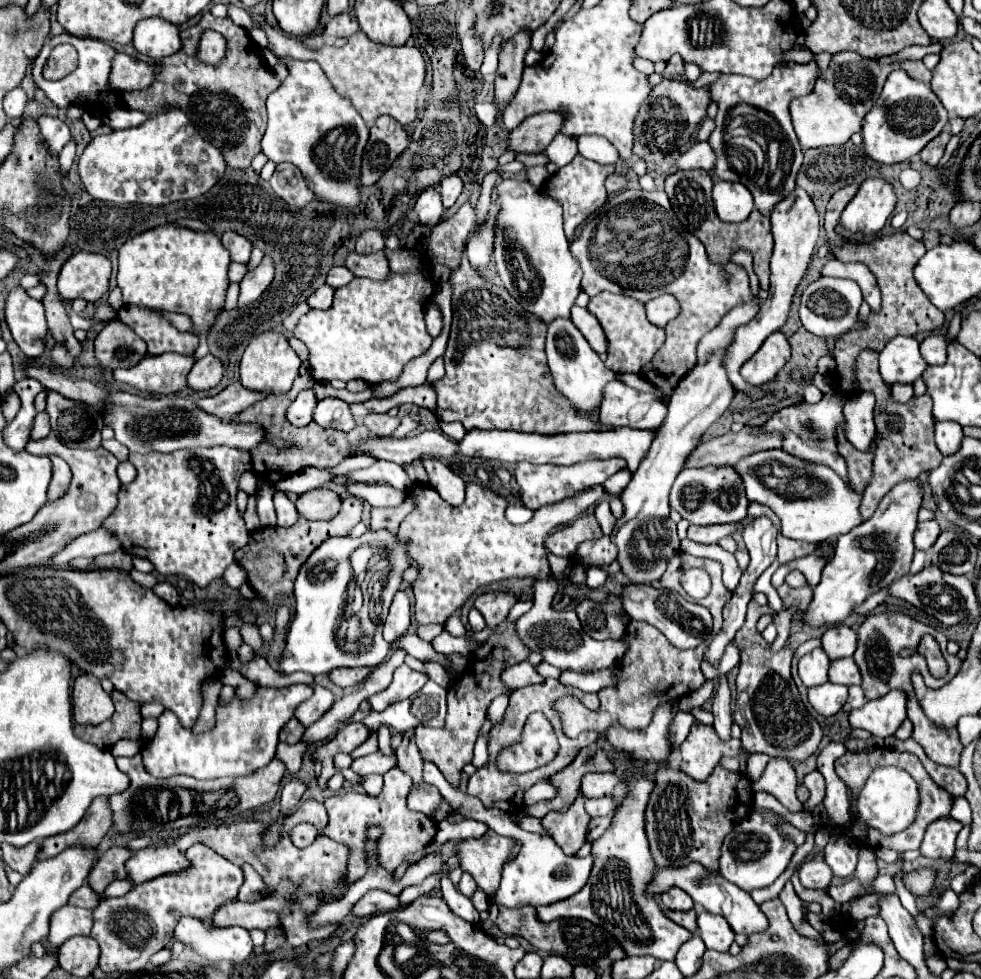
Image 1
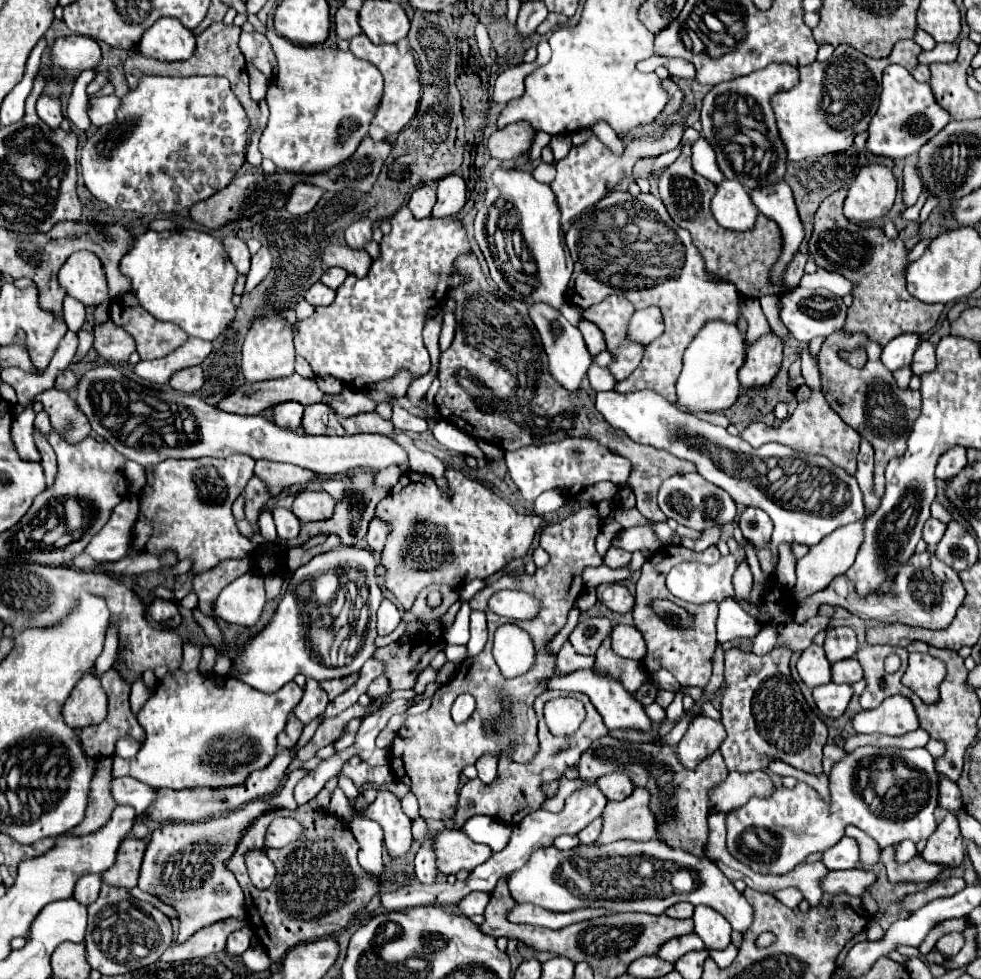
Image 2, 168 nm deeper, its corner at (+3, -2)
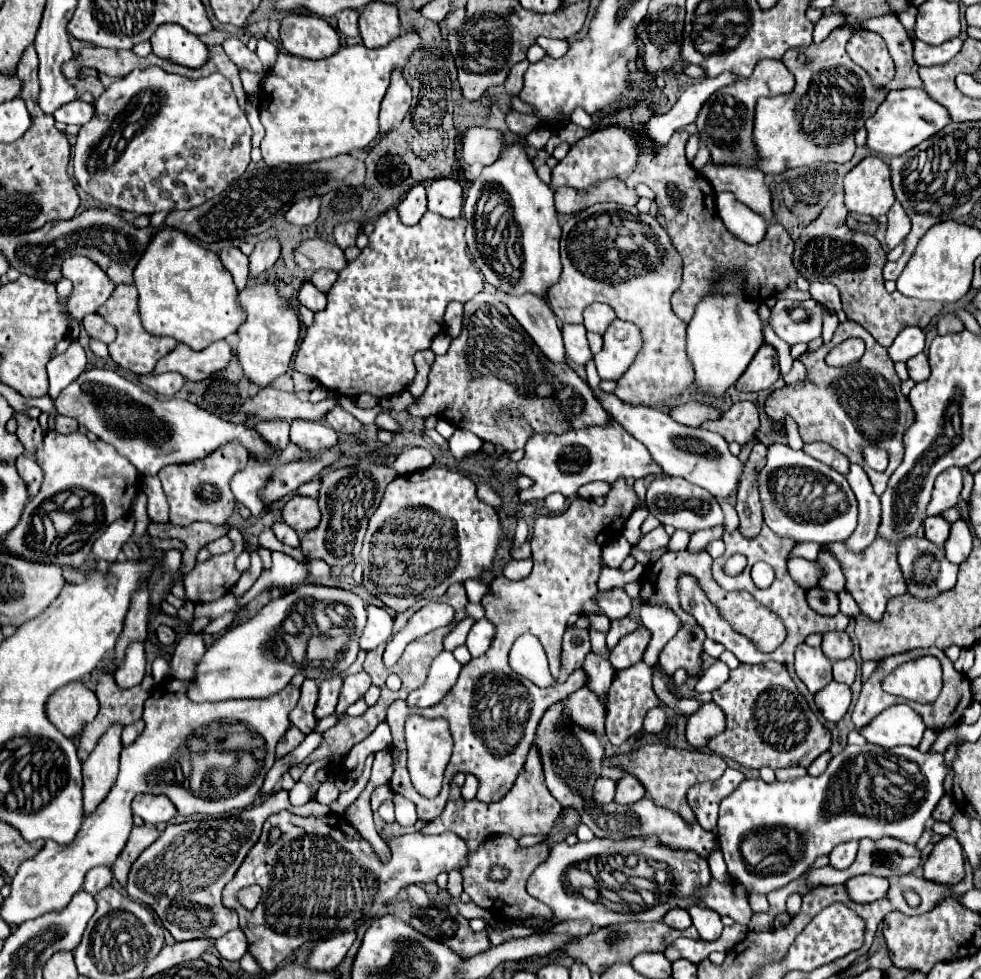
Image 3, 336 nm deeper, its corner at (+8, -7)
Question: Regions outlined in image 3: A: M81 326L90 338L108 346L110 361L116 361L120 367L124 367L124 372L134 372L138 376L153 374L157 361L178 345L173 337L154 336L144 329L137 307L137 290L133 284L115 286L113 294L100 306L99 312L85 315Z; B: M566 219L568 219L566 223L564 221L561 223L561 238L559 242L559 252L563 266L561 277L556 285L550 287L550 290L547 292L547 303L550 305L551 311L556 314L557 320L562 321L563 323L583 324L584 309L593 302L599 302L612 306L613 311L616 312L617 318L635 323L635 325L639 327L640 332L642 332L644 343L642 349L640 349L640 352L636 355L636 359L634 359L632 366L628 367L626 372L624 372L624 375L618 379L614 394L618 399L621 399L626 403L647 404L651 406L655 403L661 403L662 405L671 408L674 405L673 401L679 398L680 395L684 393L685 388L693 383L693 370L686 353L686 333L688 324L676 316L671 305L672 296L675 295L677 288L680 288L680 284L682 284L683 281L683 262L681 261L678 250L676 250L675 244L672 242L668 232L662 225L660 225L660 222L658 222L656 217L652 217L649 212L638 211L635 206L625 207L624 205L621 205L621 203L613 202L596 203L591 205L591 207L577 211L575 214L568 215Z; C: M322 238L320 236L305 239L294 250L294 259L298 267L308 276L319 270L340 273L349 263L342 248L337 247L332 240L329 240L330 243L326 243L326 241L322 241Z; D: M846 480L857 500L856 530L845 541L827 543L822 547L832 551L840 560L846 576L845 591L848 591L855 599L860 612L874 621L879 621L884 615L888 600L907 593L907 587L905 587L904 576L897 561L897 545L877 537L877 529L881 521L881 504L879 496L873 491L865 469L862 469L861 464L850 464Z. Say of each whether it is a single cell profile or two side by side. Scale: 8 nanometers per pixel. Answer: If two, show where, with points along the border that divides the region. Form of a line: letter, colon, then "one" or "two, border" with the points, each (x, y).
A: two, border (98, 312), (116, 332), (115, 339), (109, 346)
B: one
C: one
D: two, border (877, 538), (858, 552), (850, 550), (843, 541)

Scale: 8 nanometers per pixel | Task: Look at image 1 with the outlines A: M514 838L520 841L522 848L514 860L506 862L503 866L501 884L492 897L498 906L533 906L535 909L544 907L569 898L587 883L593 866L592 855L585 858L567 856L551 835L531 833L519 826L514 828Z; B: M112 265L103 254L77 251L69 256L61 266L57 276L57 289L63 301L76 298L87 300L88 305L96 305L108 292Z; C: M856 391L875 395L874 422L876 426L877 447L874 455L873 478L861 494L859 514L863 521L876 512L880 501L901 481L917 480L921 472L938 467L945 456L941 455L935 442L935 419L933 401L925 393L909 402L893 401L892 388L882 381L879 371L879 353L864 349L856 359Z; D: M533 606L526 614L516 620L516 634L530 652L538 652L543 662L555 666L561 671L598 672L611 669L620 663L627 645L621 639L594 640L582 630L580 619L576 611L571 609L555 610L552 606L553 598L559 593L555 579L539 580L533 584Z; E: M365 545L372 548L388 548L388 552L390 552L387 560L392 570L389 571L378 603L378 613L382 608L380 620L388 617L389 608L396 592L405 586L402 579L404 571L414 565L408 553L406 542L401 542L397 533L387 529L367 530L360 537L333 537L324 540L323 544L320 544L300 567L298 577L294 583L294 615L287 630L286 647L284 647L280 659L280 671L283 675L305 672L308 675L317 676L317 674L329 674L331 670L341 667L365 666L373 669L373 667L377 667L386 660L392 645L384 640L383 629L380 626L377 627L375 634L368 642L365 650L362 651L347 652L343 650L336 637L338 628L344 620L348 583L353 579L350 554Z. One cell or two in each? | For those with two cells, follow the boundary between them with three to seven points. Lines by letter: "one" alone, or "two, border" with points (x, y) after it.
A: one
B: one
C: one
D: one
E: one

